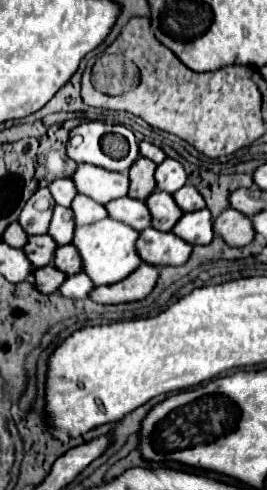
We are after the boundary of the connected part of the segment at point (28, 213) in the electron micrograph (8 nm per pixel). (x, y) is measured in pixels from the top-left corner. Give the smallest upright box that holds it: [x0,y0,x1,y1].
[20,189,52,235]

